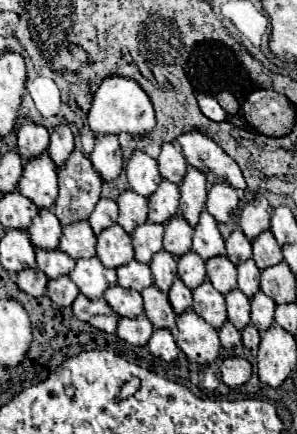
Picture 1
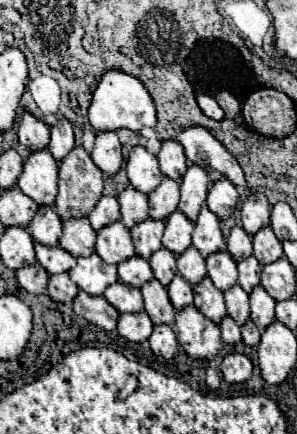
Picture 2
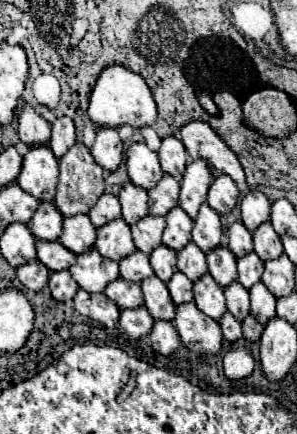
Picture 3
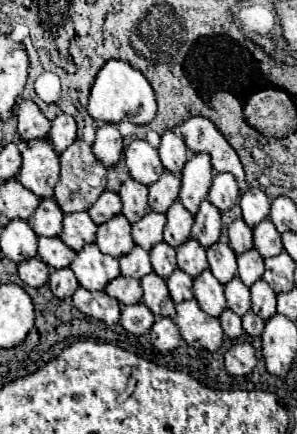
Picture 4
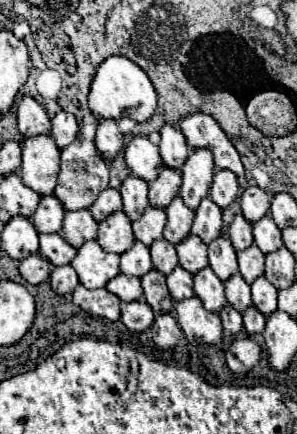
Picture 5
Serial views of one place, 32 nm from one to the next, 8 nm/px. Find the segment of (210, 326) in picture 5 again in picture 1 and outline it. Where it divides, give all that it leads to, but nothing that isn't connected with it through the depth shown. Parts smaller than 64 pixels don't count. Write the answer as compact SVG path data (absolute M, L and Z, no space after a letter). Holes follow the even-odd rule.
M192 310L178 316L176 344L192 364L212 364L220 352L218 330L206 324Z

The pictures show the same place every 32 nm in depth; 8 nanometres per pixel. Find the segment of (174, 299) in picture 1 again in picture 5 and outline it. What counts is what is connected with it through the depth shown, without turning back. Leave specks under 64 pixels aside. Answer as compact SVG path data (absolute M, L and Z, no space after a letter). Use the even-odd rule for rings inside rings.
M176 266L174 272L168 274L166 282L168 282L168 290L170 290L172 300L180 302L180 300L184 300L184 298L194 296L194 290L192 290L192 276L190 276L182 266Z

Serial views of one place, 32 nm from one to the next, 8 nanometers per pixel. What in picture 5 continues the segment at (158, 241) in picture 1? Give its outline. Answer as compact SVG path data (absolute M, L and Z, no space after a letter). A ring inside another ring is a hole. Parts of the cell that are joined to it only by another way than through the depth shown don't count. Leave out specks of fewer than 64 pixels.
M148 206L146 212L142 214L140 220L132 222L134 228L134 238L140 240L146 248L152 246L152 242L162 238L162 230L166 226L166 212Z

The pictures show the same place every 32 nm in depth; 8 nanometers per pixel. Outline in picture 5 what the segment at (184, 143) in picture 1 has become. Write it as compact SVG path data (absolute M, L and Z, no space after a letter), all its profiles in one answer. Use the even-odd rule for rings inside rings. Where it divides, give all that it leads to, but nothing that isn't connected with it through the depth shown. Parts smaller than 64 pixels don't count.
M202 112L190 114L180 122L180 130L192 148L208 148L214 156L216 170L230 170L236 178L244 178L244 166L228 136L222 132L218 122Z

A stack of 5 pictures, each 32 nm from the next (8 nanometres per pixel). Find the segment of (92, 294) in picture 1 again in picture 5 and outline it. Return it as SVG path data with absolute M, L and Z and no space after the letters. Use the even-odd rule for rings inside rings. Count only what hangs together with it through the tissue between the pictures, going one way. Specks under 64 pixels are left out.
M90 240L78 250L70 266L76 270L82 286L96 290L96 288L104 288L108 280L120 274L118 264L120 264L120 256L104 252L96 240Z

